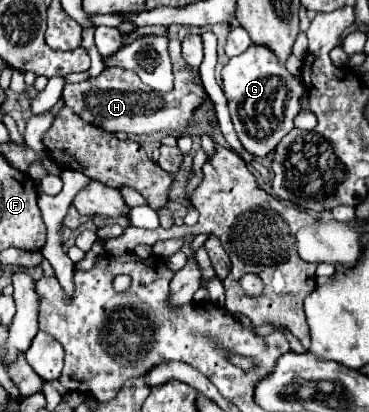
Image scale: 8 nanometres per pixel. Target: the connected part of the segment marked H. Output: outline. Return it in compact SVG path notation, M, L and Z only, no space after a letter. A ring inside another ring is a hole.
M170 40L168 44L172 72L174 72L174 88L172 92L156 92L150 86L142 84L142 80L124 68L104 68L104 72L94 80L84 80L78 84L68 84L62 92L62 102L72 108L84 122L96 124L98 128L116 134L126 132L128 136L152 134L152 132L174 132L186 126L194 108L198 108L204 100L208 100L206 90L192 80L192 72L188 64L184 64L180 56L180 40Z

